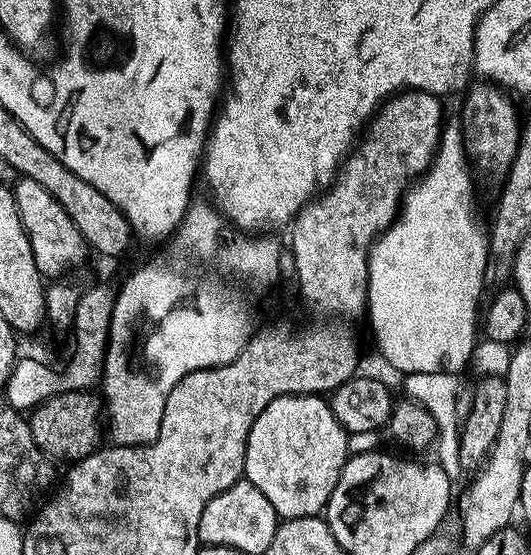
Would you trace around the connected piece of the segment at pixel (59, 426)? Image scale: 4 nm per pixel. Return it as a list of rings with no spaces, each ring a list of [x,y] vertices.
[[[85,390],[63,391],[29,411],[32,436],[38,447],[51,459],[67,458],[67,463],[73,464],[99,449],[103,441],[101,438],[104,438],[104,422],[100,417],[99,399],[94,399],[92,395]]]

